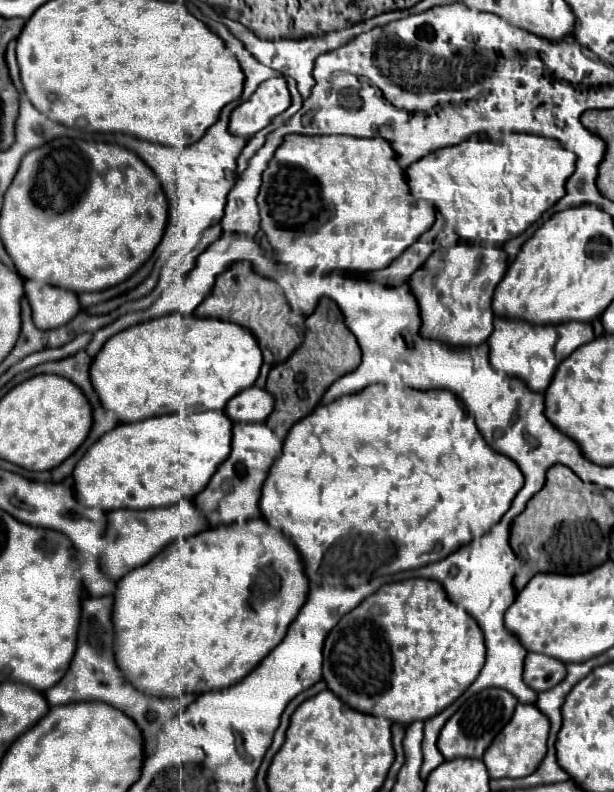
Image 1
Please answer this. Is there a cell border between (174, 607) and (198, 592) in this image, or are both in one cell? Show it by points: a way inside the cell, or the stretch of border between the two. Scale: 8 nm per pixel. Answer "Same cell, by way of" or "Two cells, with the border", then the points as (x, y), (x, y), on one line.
Same cell, by way of (184, 597)

